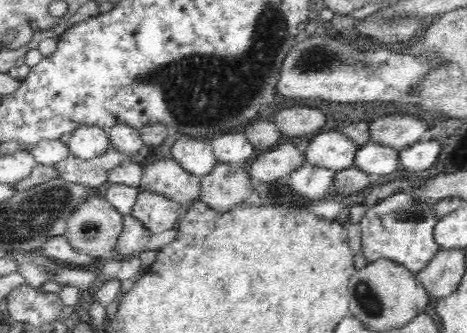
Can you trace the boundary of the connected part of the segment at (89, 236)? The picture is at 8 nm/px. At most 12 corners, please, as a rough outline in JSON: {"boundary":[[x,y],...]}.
{"boundary":[[89,197],[67,217],[64,237],[79,252],[106,258],[123,215]]}

